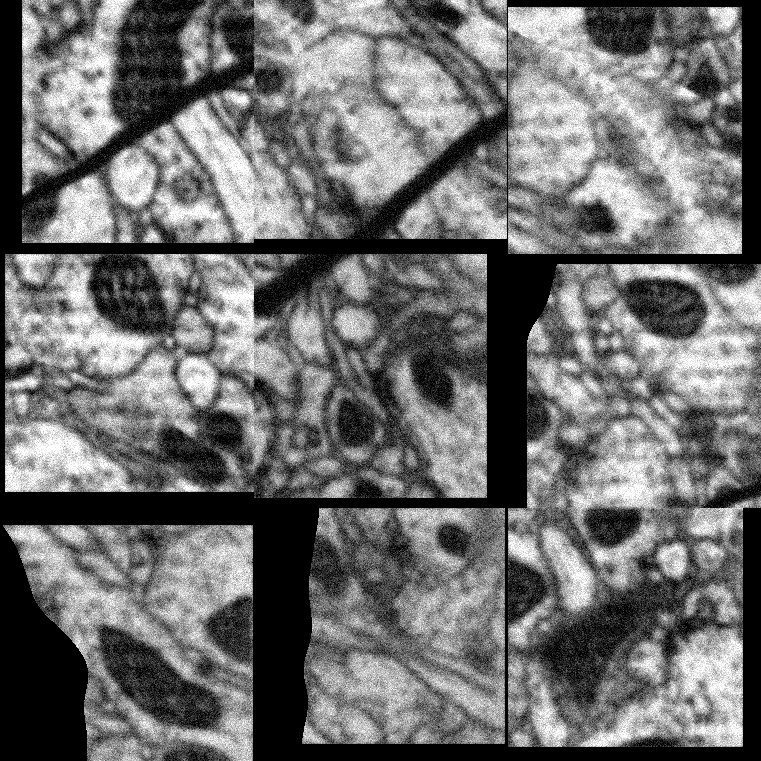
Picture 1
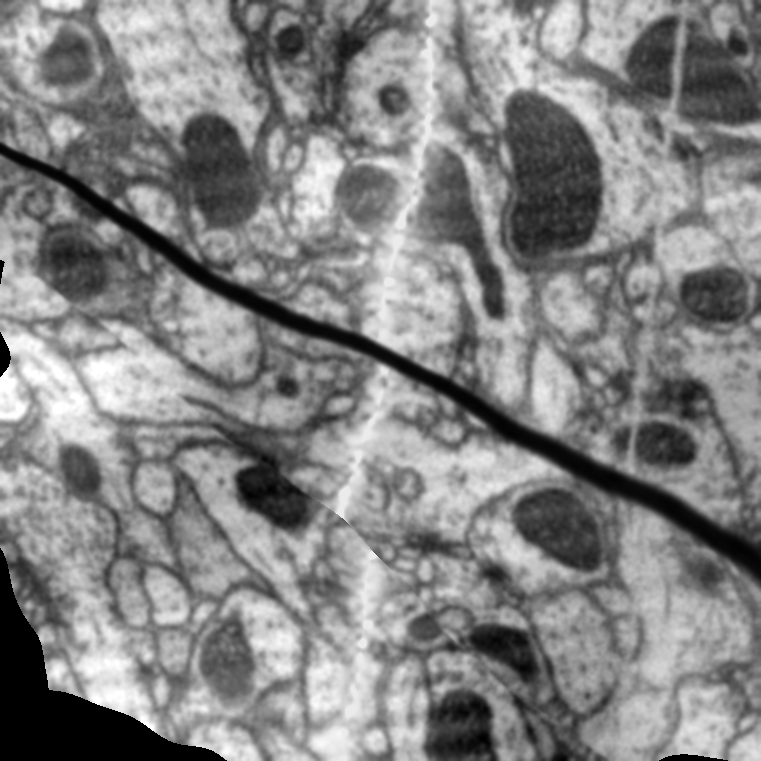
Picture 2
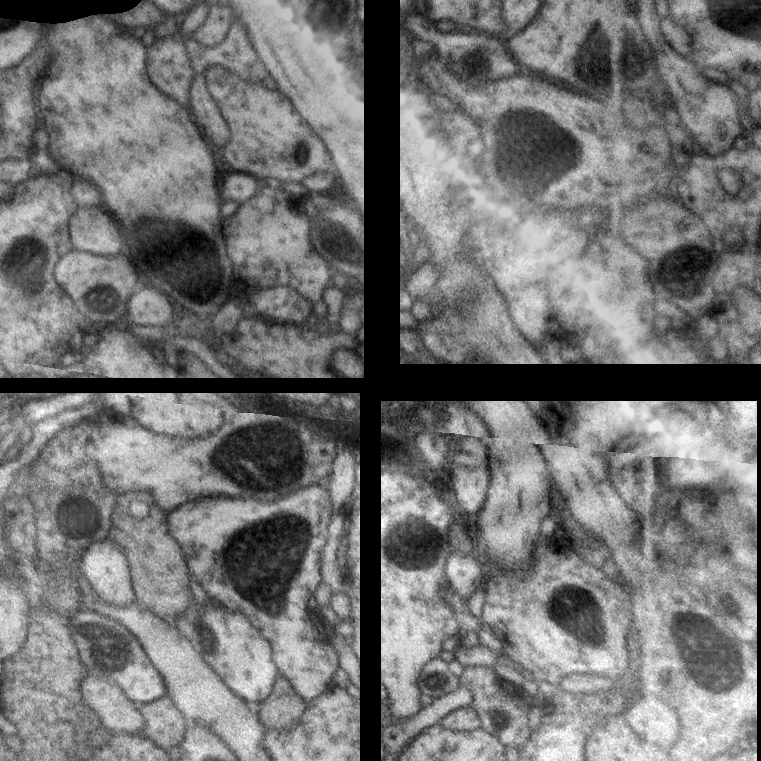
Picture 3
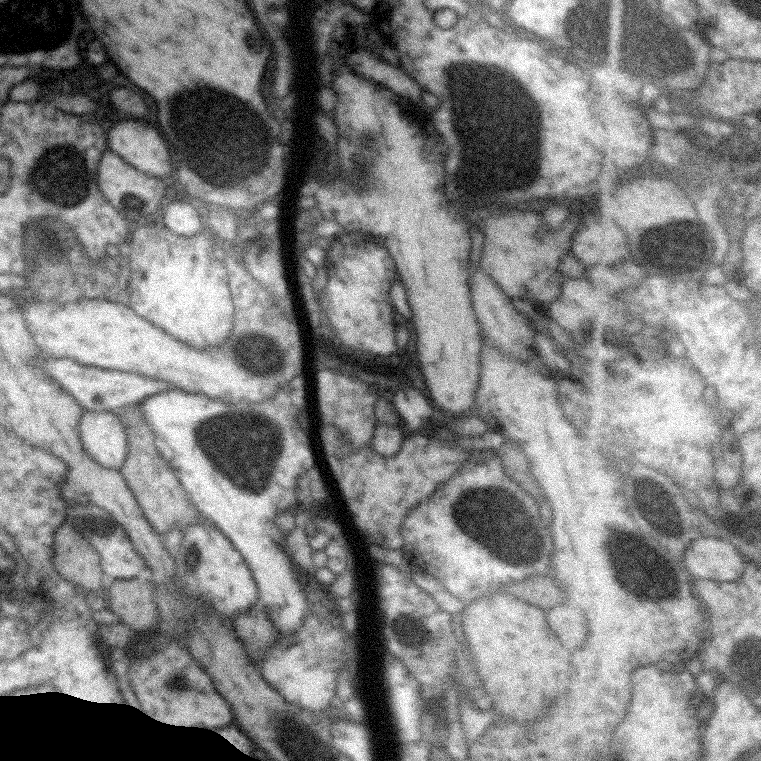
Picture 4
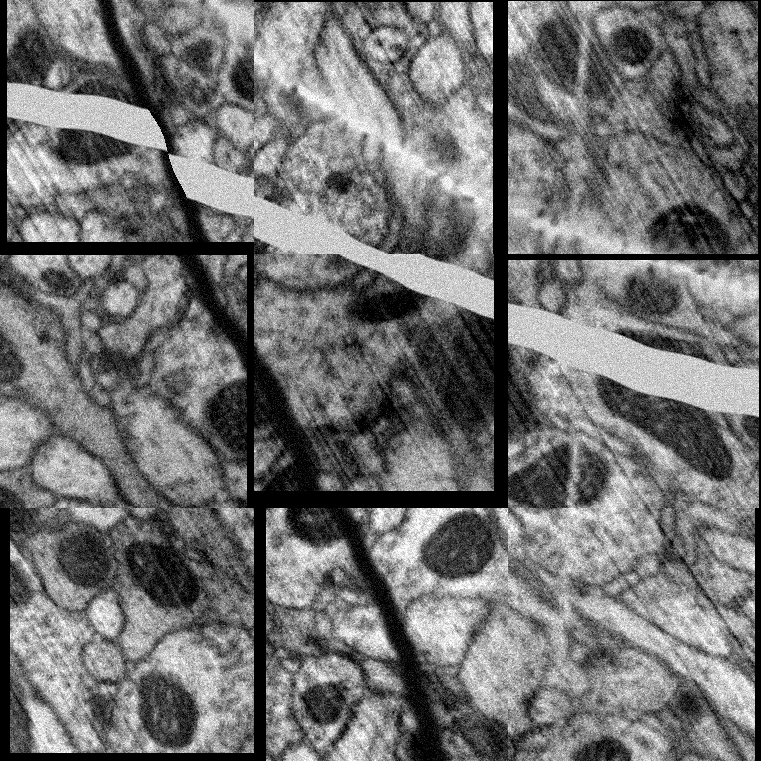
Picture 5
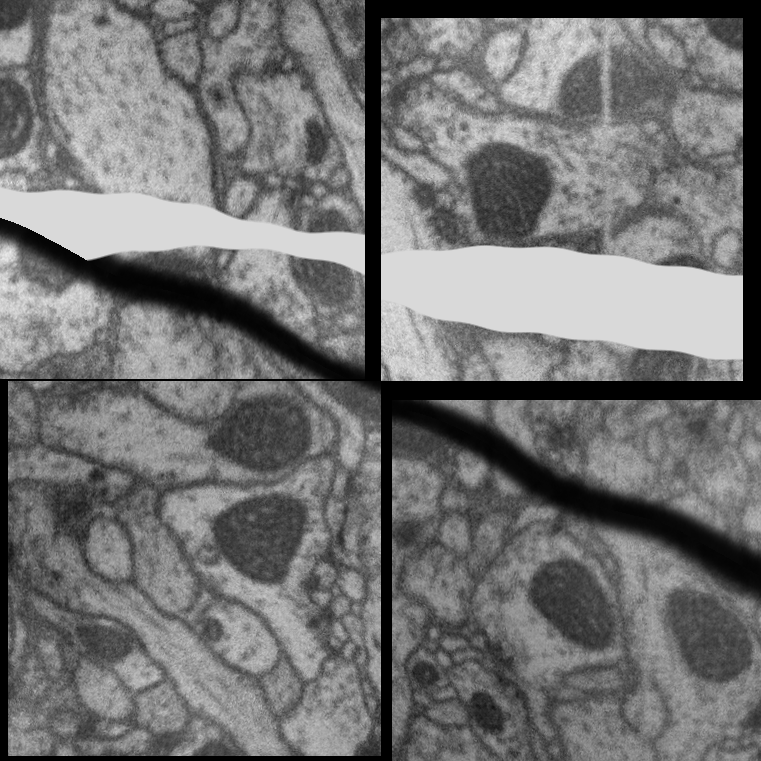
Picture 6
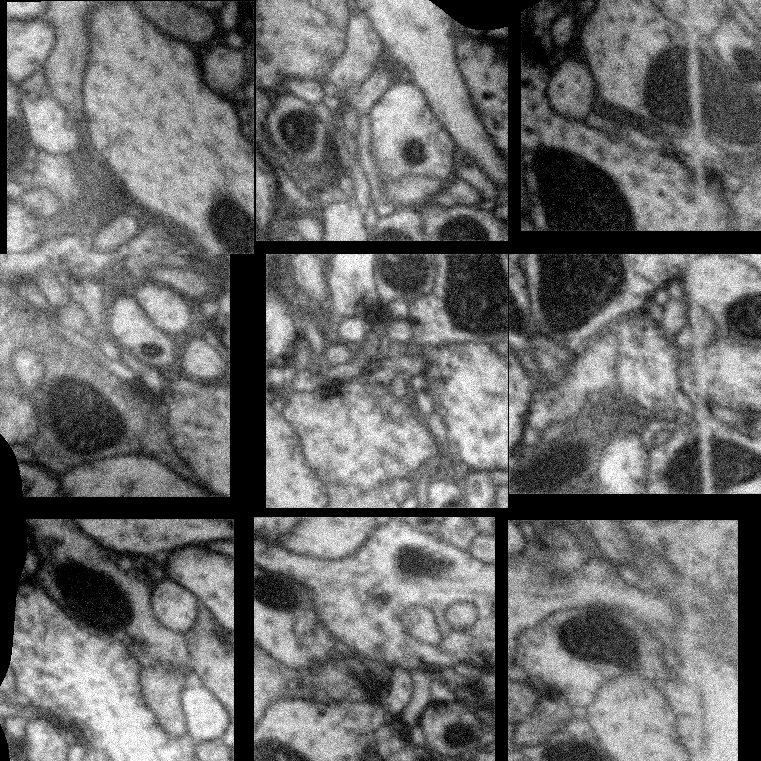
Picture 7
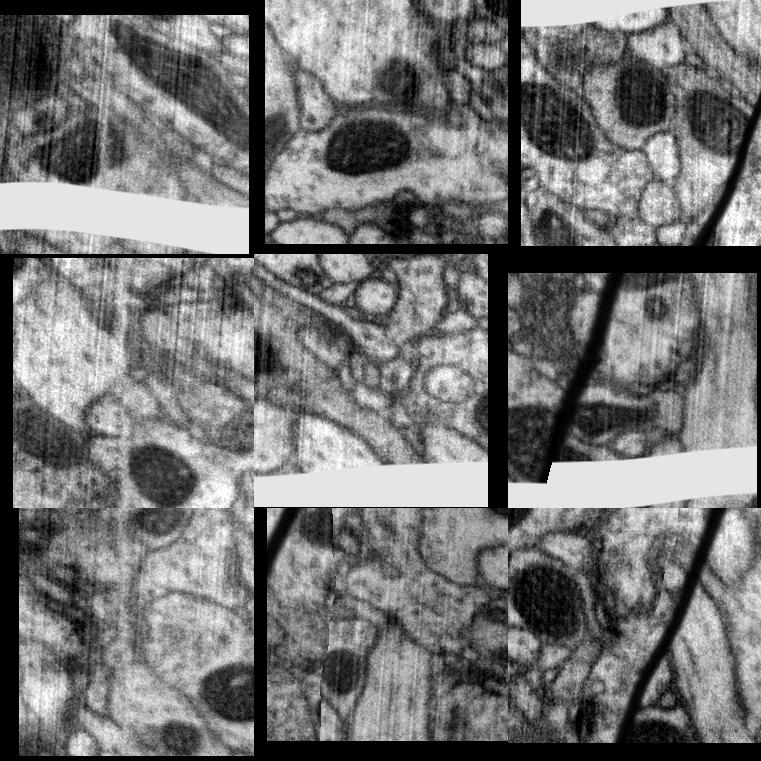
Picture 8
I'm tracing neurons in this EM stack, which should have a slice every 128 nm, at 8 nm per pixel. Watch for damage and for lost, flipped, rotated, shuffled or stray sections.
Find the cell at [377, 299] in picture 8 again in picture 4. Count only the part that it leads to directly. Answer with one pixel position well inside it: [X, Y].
[180, 215]

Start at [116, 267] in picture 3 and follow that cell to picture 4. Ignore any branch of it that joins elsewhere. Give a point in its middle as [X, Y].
[136, 195]

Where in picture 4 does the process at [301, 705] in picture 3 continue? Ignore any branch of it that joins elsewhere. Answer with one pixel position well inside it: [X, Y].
[253, 628]

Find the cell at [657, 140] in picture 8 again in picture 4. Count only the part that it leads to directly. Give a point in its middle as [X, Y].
[120, 562]

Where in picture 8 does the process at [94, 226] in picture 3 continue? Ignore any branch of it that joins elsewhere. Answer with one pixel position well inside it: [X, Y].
[344, 259]

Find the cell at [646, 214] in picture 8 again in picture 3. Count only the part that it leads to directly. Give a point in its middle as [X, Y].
[164, 724]

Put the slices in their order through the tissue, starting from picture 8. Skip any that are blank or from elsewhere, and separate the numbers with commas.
8, 5, 1, 7, 2, 4, 6, 3

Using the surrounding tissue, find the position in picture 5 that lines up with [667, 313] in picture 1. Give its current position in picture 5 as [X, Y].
[693, 233]

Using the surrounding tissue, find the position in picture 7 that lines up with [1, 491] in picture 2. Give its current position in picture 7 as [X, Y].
[23, 636]

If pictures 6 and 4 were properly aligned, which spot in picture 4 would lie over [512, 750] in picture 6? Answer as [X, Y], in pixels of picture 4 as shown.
[420, 656]

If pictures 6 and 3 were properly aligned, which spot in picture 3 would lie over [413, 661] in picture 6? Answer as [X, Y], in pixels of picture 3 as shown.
[422, 671]

